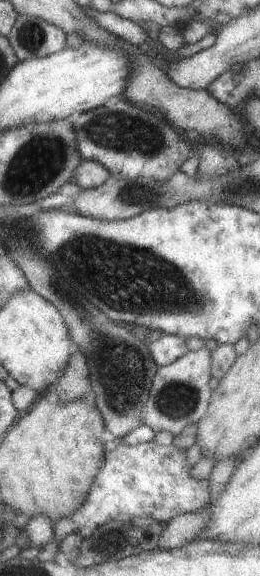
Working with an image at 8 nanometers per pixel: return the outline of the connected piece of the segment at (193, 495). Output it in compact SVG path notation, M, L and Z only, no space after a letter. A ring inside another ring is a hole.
M150 440L128 445L115 441L114 449L103 455L100 471L94 475L82 505L70 517L53 521L56 545L59 546L62 537L70 533L76 533L81 540L86 539L99 525L110 520L148 518L165 525L176 515L198 511L208 501L210 491L208 480L192 477L190 467L186 463L186 450L172 442L158 445Z

